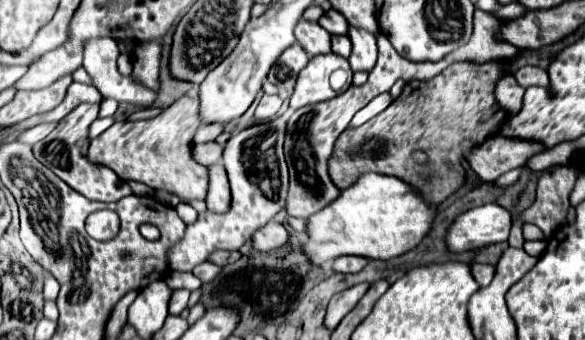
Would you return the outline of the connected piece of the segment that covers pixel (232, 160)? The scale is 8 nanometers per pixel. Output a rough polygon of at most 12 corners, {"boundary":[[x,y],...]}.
{"boundary":[[286,118],[226,142],[232,204],[168,250],[190,272],[238,250],[286,204]]}

